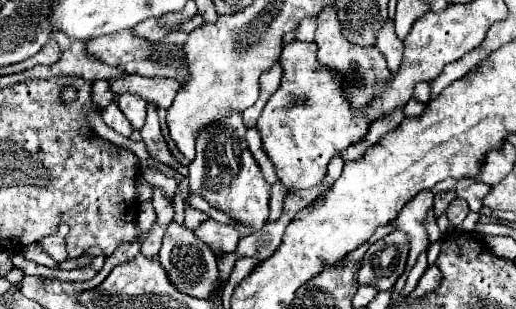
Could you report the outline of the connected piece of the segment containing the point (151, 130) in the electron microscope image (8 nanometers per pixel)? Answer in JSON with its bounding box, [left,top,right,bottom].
[140,103,188,177]

